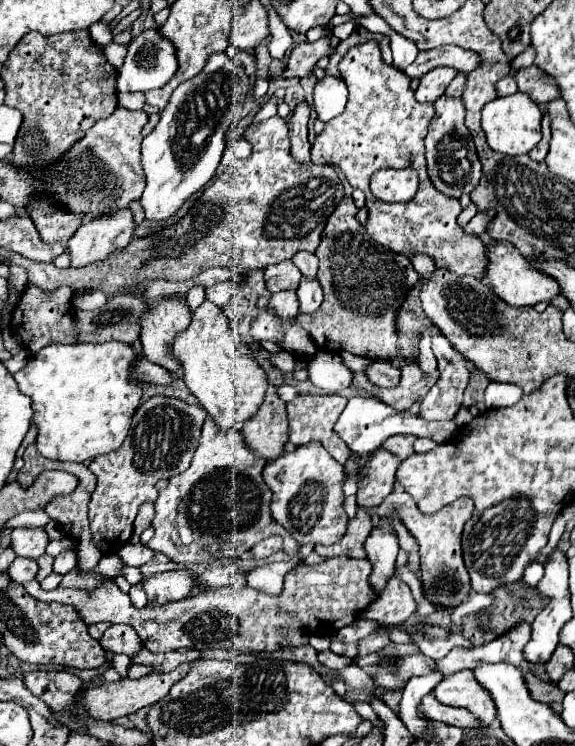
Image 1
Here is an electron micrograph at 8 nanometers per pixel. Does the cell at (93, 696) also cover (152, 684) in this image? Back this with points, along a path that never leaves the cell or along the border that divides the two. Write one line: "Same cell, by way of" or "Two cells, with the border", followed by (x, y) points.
Same cell, by way of (148, 684)

